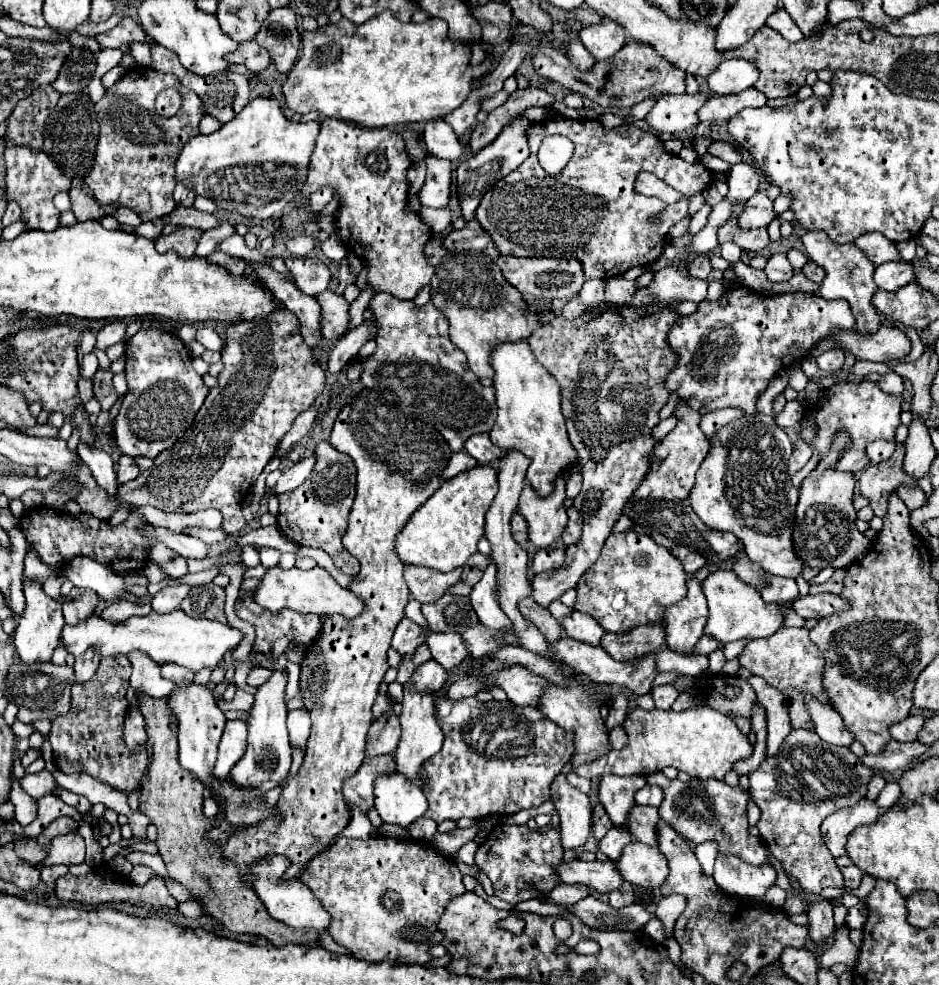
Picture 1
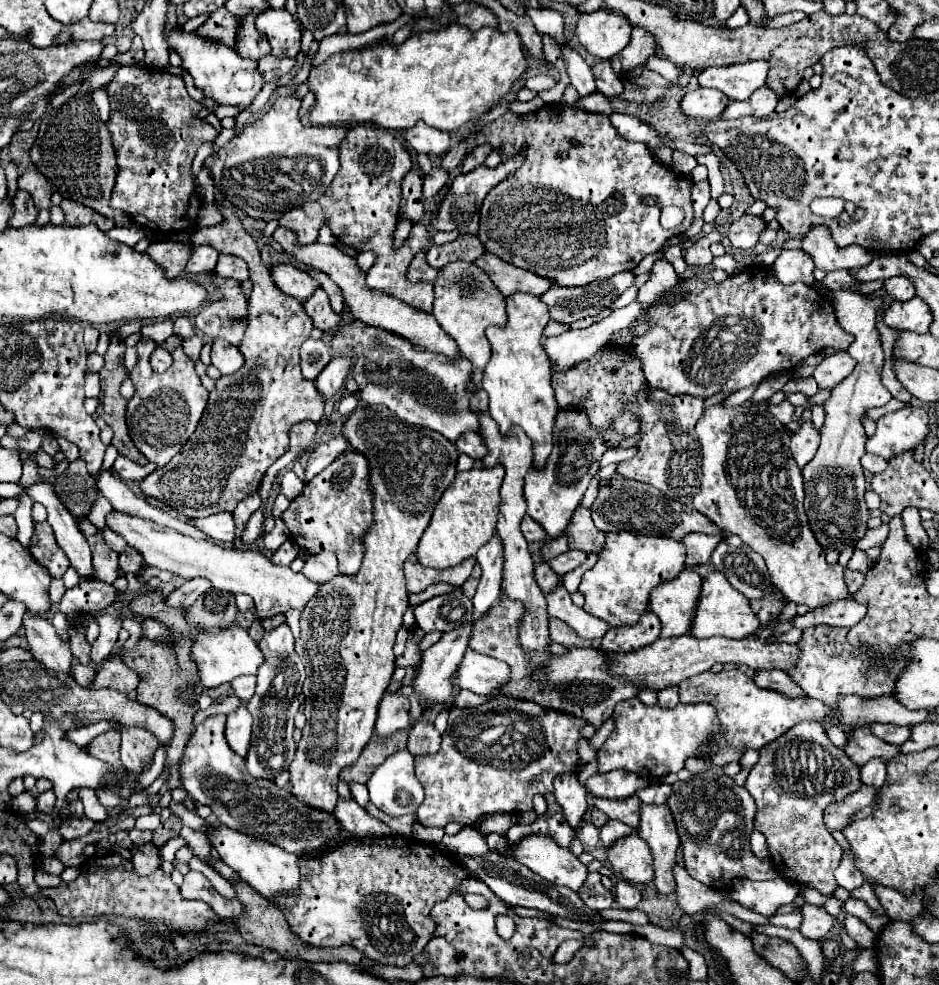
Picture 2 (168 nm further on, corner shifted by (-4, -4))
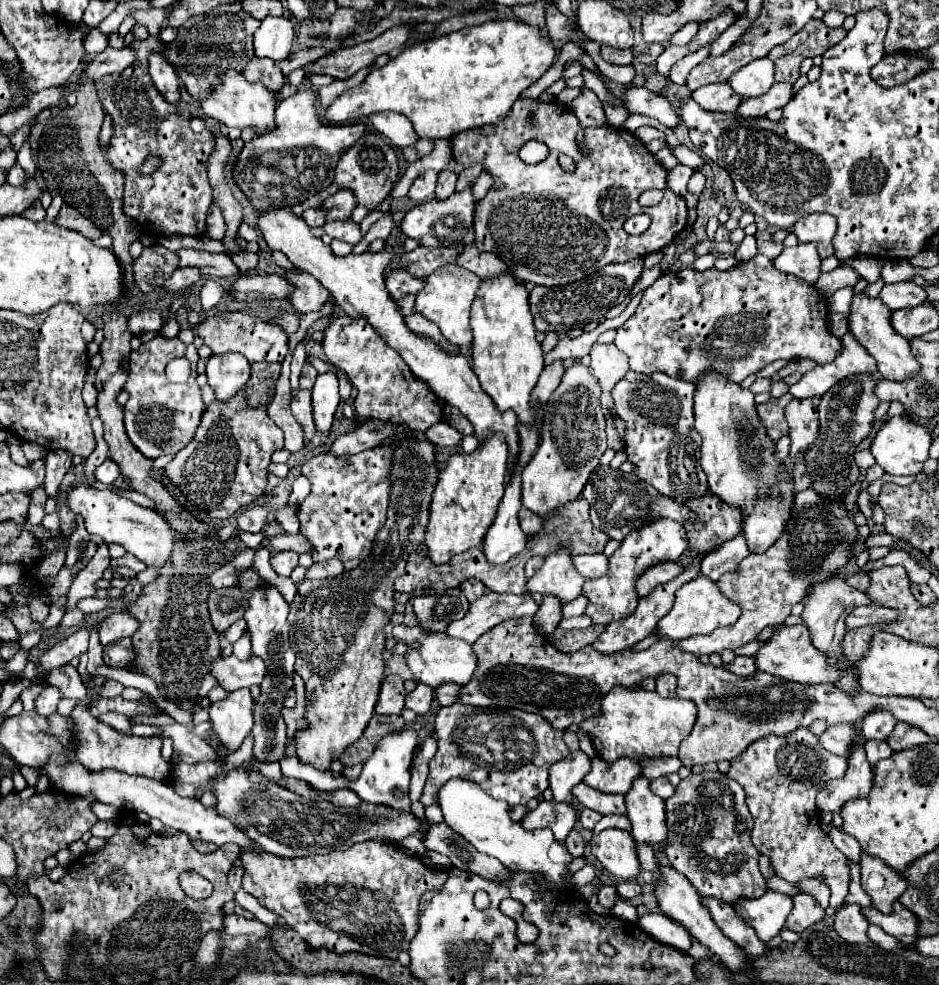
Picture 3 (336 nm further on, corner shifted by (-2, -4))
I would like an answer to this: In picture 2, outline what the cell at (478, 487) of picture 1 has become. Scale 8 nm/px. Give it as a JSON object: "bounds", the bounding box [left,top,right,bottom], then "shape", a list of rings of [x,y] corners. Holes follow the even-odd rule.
{"bounds":[416,469,504,569],"shape":[[[470,469],[464,473],[458,473],[454,483],[444,491],[440,497],[440,503],[436,503],[434,515],[430,519],[430,525],[426,527],[418,549],[416,559],[424,567],[432,569],[448,569],[456,567],[462,561],[476,555],[476,551],[488,543],[496,531],[496,519],[498,519],[498,505],[500,505],[500,485],[504,479],[504,469]]]}

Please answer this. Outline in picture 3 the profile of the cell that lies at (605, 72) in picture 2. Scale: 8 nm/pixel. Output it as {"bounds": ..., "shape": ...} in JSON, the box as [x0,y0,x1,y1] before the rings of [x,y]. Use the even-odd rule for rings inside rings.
{"bounds":[624,87,678,129],"shape":[[[630,87],[628,93],[624,95],[624,105],[628,111],[658,119],[662,125],[670,129],[678,125],[678,113],[672,107],[672,103],[666,97],[652,93],[644,87]]]}

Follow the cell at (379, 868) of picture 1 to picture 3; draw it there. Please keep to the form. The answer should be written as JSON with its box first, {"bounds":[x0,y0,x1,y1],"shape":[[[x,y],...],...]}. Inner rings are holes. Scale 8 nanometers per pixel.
{"bounds":[242,841,446,959],"shape":[[[364,841],[346,851],[334,851],[328,855],[310,855],[286,859],[262,849],[242,849],[244,879],[242,889],[254,895],[260,905],[278,913],[288,927],[292,927],[310,947],[328,949],[334,953],[366,953],[386,955],[396,959],[400,951],[408,949],[410,939],[418,931],[418,905],[424,893],[436,891],[446,881],[444,869],[428,867],[420,857],[408,855],[394,843]]]}

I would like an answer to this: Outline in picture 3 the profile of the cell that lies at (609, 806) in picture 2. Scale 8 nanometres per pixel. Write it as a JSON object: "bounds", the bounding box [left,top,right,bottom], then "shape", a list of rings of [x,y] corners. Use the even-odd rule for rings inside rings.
{"bounds":[572,783,626,815],"shape":[[[578,783],[574,789],[572,789],[572,795],[574,799],[588,807],[588,809],[594,809],[602,815],[608,815],[608,813],[618,813],[622,815],[626,811],[626,805],[624,805],[624,795],[608,795],[608,793],[600,793],[596,789],[590,789],[588,785],[584,783]]]}

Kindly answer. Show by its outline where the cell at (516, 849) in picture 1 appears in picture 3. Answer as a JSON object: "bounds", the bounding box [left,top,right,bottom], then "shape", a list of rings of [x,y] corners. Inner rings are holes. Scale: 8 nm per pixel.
{"bounds":[522,801,576,841],"shape":[[[540,801],[536,809],[526,815],[522,827],[526,829],[552,829],[558,841],[564,841],[566,835],[574,829],[576,823],[576,809],[570,803],[558,801]]]}

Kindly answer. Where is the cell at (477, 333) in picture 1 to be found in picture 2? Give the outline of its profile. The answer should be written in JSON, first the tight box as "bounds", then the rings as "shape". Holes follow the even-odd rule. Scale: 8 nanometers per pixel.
{"bounds":[432,261,506,369],"shape":[[[460,261],[448,263],[440,269],[438,279],[434,281],[434,293],[432,315],[436,317],[440,327],[456,341],[460,355],[466,357],[474,367],[484,369],[490,361],[490,341],[484,331],[488,325],[506,325],[506,297],[498,291],[490,277],[484,275],[480,267]]]}

